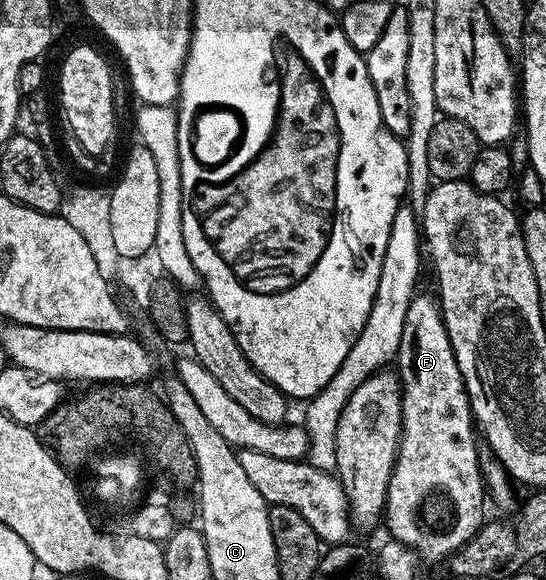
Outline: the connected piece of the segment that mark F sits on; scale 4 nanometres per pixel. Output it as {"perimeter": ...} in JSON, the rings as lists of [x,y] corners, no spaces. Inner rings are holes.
{"perimeter":[[[432,293],[414,294],[411,308],[407,308],[403,340],[399,344],[395,366],[401,379],[403,420],[401,446],[397,449],[397,463],[393,466],[387,488],[383,522],[389,525],[391,538],[412,549],[422,563],[444,563],[450,554],[474,538],[483,525],[481,497],[484,499],[487,491],[482,481],[479,449],[473,439],[475,426],[468,392],[456,366],[455,352],[441,314],[441,303]]]}

